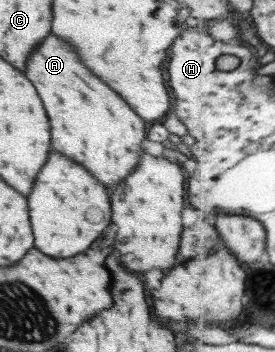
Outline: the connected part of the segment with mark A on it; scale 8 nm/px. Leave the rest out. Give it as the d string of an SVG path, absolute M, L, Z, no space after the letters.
M52 35L32 53L24 75L36 87L48 115L52 151L82 165L106 189L114 189L138 165L148 125L110 87L82 69L70 45Z

